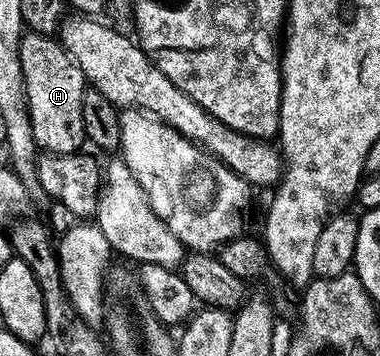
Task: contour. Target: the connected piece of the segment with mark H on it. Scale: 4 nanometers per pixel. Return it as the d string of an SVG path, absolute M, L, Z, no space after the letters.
M26 33L21 40L20 52L21 78L25 82L23 102L26 102L24 105L29 116L29 132L33 135L34 143L42 151L51 154L78 153L87 142L83 128L83 92L87 83L79 64L56 37L47 34Z

